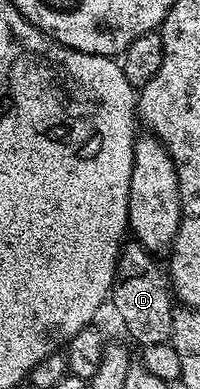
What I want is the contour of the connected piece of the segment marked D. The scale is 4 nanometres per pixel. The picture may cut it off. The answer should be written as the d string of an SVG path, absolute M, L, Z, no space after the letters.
M134 239L124 240L117 259L115 278L111 284L109 305L115 308L117 316L123 320L123 325L131 329L131 337L139 347L153 343L168 343L171 339L173 315L175 309L173 294L169 284L168 274L158 265L156 258Z

